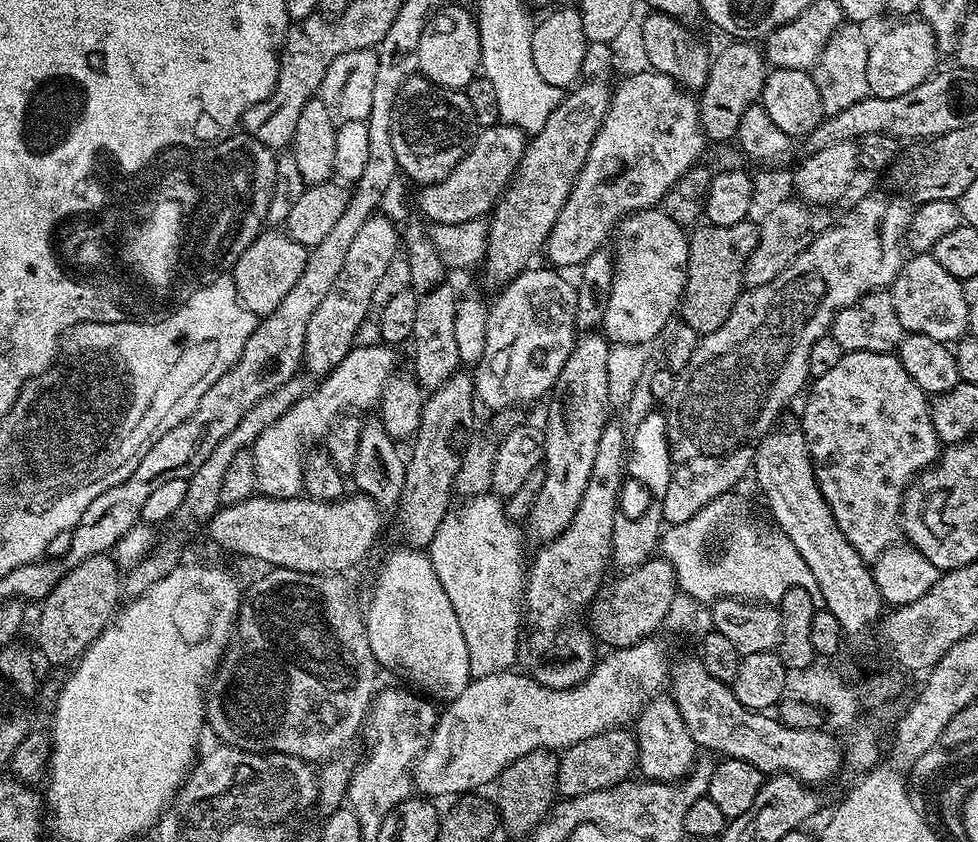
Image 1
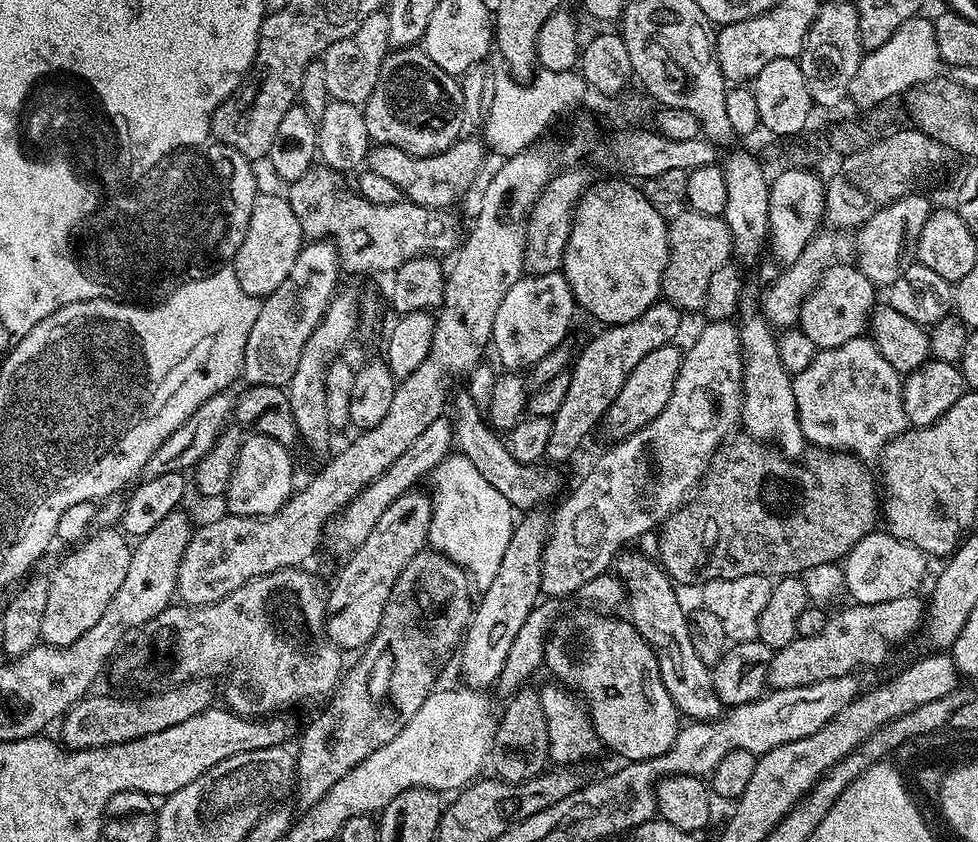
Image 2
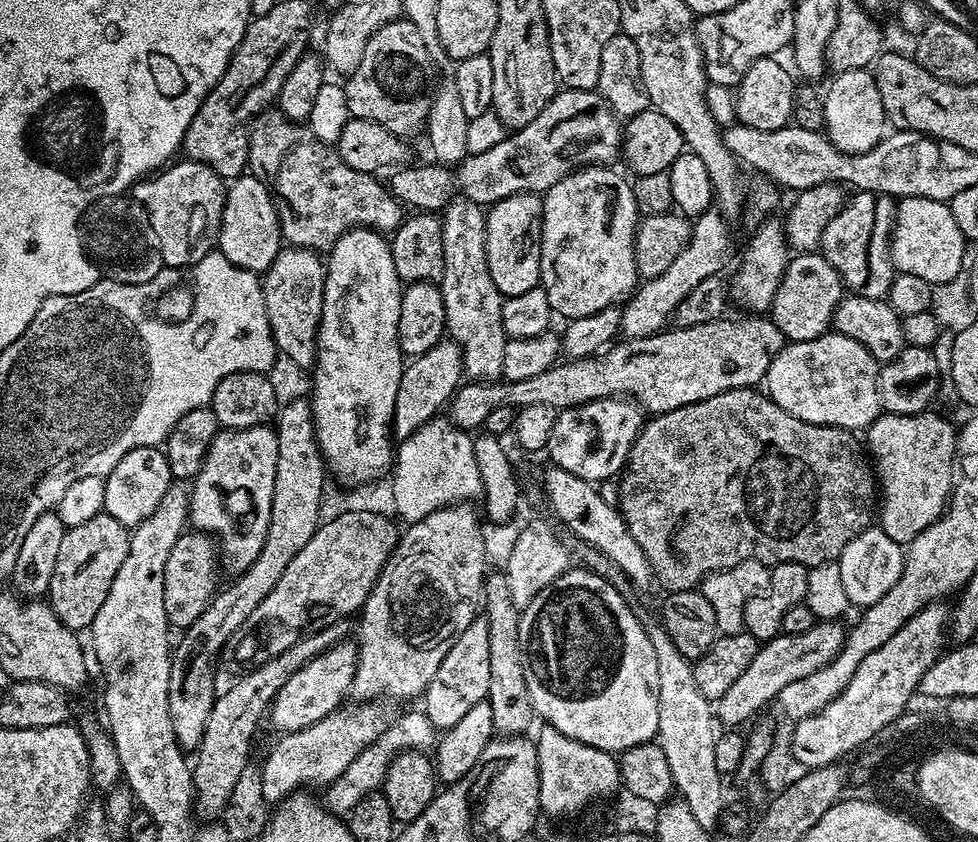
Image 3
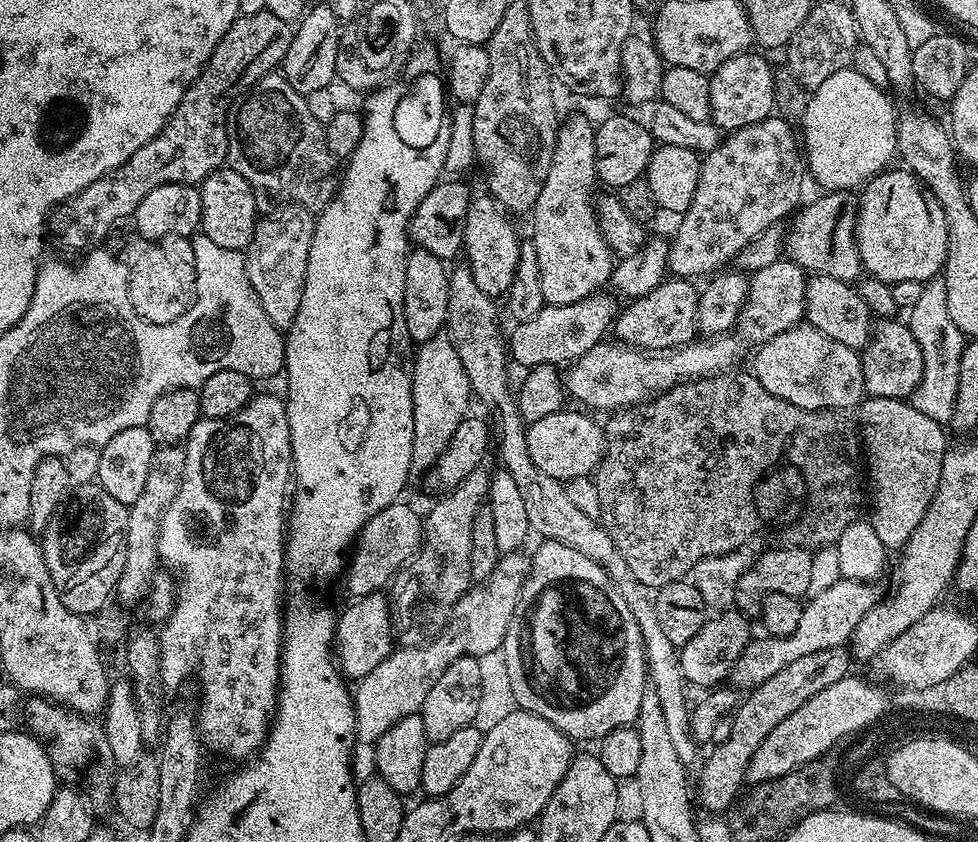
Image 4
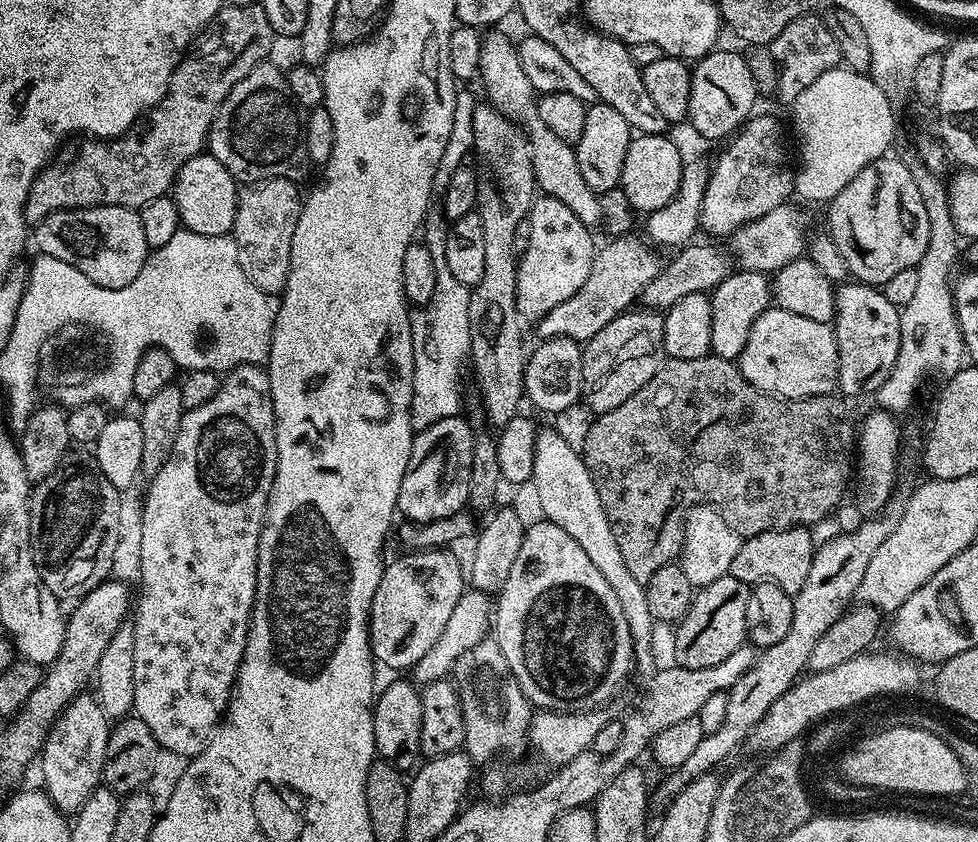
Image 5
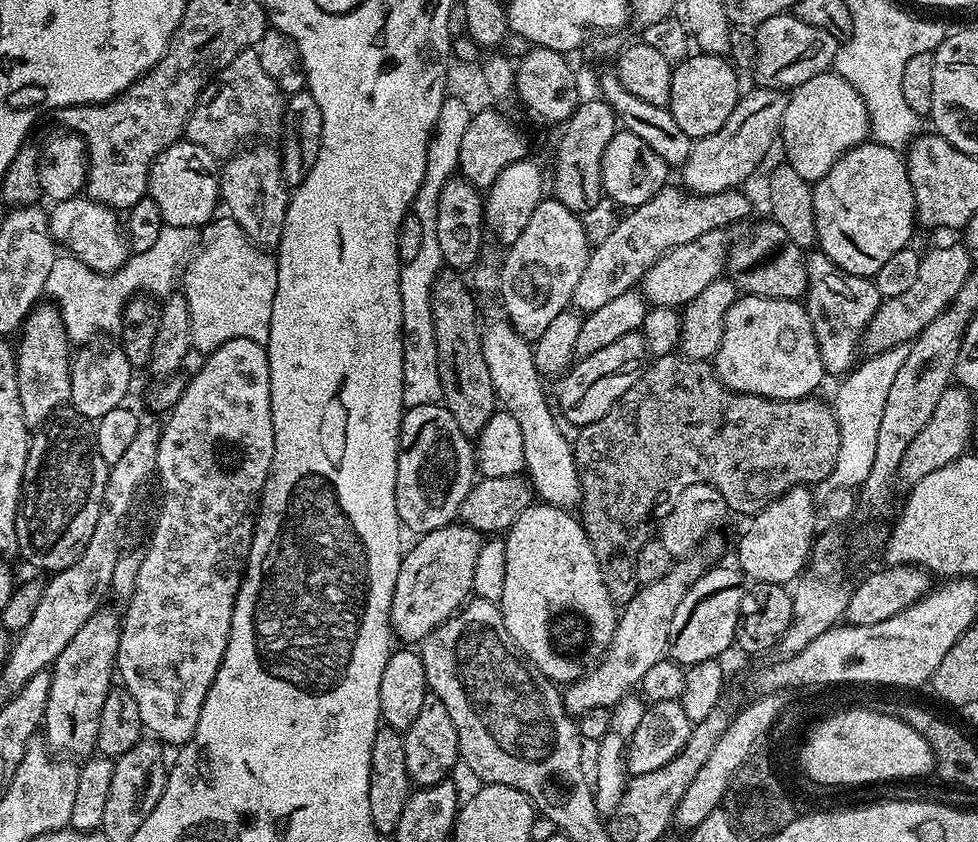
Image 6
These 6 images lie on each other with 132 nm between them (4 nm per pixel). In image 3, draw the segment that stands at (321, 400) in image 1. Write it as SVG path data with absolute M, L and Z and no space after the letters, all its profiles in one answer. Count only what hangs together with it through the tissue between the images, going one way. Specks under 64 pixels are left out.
M268 426L221 430L217 432L210 450L204 456L200 473L190 484L188 515L193 529L214 538L225 560L222 564L233 574L247 571L258 558L266 542L266 530L270 526L270 502L274 498L274 470L278 467L278 438Z

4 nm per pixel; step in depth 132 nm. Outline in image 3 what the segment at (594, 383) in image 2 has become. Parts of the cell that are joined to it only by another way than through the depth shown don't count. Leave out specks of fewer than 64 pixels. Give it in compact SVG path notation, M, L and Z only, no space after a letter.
M708 209L693 221L691 238L688 239L688 245L684 247L670 266L658 275L657 278L643 281L632 294L631 298L623 305L621 309L620 331L625 337L634 336L653 336L655 332L665 331L673 319L677 306L685 300L686 295L694 290L698 283L705 281L706 278L717 275L720 268L725 264L730 250L730 230L729 221L722 212L717 209Z

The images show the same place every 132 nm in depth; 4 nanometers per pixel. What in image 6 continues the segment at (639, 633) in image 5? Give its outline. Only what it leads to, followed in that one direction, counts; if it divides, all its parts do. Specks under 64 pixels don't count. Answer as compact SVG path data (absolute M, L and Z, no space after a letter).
M507 319L492 320L480 329L482 358L486 358L486 370L490 370L490 382L496 391L497 401L503 411L514 414L522 430L524 466L532 491L543 503L559 508L575 509L580 503L580 479L576 459L572 453L574 444L560 433L556 425L557 413L544 401L544 384L540 371L532 357L533 345L513 330Z

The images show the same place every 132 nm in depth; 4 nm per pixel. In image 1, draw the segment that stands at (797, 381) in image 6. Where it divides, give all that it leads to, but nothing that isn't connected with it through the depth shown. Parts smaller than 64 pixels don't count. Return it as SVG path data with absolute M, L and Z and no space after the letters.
M845 352L833 369L827 374L822 374L822 378L811 381L803 400L804 413L800 416L798 427L804 433L806 446L812 455L814 474L818 486L822 490L822 498L830 506L830 514L834 514L834 522L838 522L838 530L842 530L842 534L846 536L846 542L850 542L850 546L858 552L863 560L873 562L901 539L900 507L904 501L904 492L916 479L919 472L924 471L925 468L931 468L935 464L937 456L942 451L940 439L934 430L929 393L924 392L922 386L918 386L918 382L914 382L914 378L910 378L910 374L906 374L906 366L902 366L899 355L890 352Z

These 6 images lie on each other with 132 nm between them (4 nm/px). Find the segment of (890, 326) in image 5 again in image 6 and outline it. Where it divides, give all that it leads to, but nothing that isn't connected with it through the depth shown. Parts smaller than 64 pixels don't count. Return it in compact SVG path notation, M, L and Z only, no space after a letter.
M809 251L804 266L808 290L802 297L802 303L808 311L810 326L818 342L818 354L822 354L822 366L829 377L843 377L857 363L856 348L858 352L866 326L870 318L874 318L882 297L869 277L841 272L825 252Z

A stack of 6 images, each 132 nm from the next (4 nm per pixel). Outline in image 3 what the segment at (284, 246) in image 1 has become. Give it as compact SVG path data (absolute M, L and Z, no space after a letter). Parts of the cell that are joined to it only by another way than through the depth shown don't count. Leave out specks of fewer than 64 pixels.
M254 175L237 176L227 185L224 194L224 209L220 219L218 251L239 268L263 274L282 249L280 212L268 185Z

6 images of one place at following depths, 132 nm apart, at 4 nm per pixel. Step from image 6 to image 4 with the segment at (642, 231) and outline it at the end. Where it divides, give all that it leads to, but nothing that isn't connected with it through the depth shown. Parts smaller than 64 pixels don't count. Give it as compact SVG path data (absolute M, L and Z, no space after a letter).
M601 290L593 296L569 304L545 304L542 310L538 310L538 314L534 314L534 318L519 321L512 336L510 332L506 340L511 363L521 364L521 369L527 370L543 364L567 365L582 358L586 350L590 350L607 337L604 336L607 332L609 335L618 315L618 305L616 306L606 293L607 291Z

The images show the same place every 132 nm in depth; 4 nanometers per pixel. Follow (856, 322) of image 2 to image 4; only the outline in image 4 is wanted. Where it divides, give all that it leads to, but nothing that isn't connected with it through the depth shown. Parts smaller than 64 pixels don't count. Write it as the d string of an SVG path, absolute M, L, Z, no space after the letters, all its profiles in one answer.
M781 258L770 266L751 273L748 282L748 300L736 319L735 331L741 341L749 340L752 346L764 344L770 338L778 338L786 330L804 320L804 303L808 276L795 262Z

